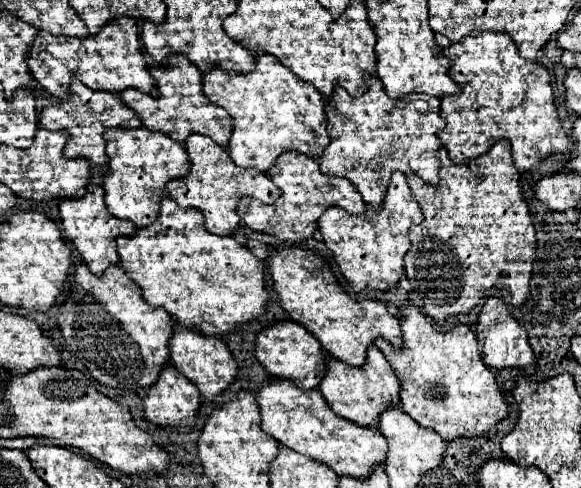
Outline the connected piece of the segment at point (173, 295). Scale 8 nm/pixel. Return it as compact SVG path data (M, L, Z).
M166 197L154 225L116 243L120 265L140 285L146 303L164 307L182 327L222 337L240 333L244 325L266 313L264 263L234 237L208 233L204 217L194 209L182 209Z

